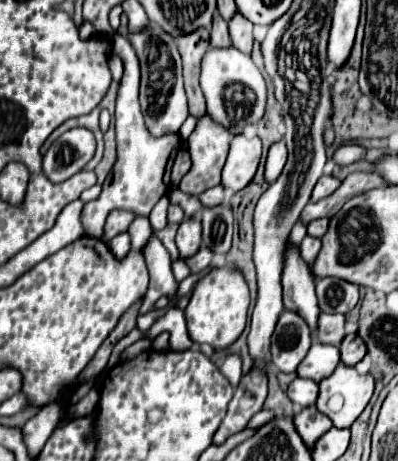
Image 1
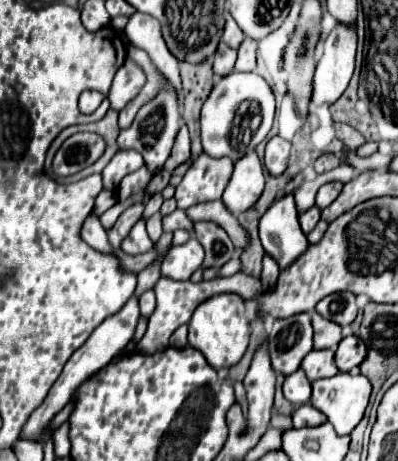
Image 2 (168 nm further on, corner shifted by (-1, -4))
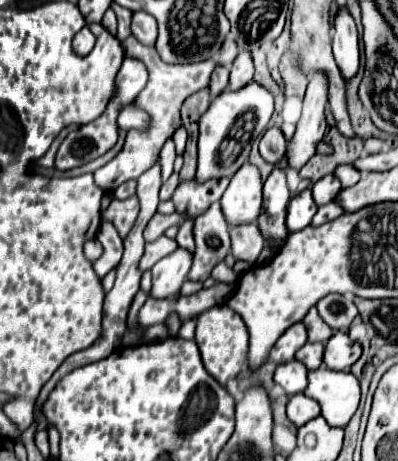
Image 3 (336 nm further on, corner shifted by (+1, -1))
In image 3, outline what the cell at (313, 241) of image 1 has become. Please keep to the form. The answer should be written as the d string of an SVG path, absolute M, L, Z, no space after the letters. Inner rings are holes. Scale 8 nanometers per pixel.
M329 202L329 204L325 204L325 206L321 206L319 210L317 210L317 214L313 216L313 226L319 226L319 224L325 224L325 222L329 222L329 220L335 220L335 218L339 218L341 214L345 214L345 210L337 204L337 202Z

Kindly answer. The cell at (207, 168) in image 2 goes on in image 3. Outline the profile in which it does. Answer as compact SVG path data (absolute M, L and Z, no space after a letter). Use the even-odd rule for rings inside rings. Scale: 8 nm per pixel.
M229 178L221 180L209 180L205 184L197 184L195 180L191 182L181 182L179 188L173 194L173 204L175 210L181 214L187 214L189 218L197 218L203 214L213 202L221 200L225 188L229 184Z

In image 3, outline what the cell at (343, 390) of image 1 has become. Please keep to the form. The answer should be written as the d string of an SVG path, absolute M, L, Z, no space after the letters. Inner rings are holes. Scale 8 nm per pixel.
M321 366L309 372L305 396L319 402L321 416L331 426L343 428L359 406L361 390L359 380L351 372L335 372Z

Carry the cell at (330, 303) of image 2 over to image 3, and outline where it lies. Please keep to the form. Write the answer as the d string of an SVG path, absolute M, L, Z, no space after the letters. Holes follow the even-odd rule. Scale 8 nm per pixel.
M329 294L321 298L317 304L317 310L319 310L319 316L333 330L349 328L349 324L357 316L357 306L353 304L351 296L343 296L343 294Z

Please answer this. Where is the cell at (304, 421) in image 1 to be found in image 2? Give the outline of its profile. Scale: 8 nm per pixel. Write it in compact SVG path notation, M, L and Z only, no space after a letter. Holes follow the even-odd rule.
M311 403L301 405L295 413L293 413L293 427L319 427L327 423L327 417L317 411Z

